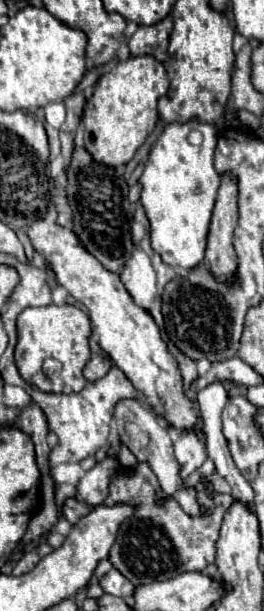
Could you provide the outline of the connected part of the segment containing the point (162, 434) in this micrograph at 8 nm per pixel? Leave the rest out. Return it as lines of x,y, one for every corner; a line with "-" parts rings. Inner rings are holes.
124,399
116,405
116,411
114,411
114,417
118,421
118,431
120,431
120,439
122,443
126,443
130,447
130,451
138,457
138,461
148,461
148,465
152,467
154,475
158,477
160,481
160,487
166,495
170,495
174,501
180,503
180,507
192,515
192,517
200,517
200,515
206,515
206,511
202,509
202,505
198,503
196,499
196,489
194,487
184,487
184,479
180,475
180,465
176,463
176,457
174,457
174,451
172,451
172,439
170,439
170,433
166,427
162,427
156,419
156,415
142,407
142,403
138,399

